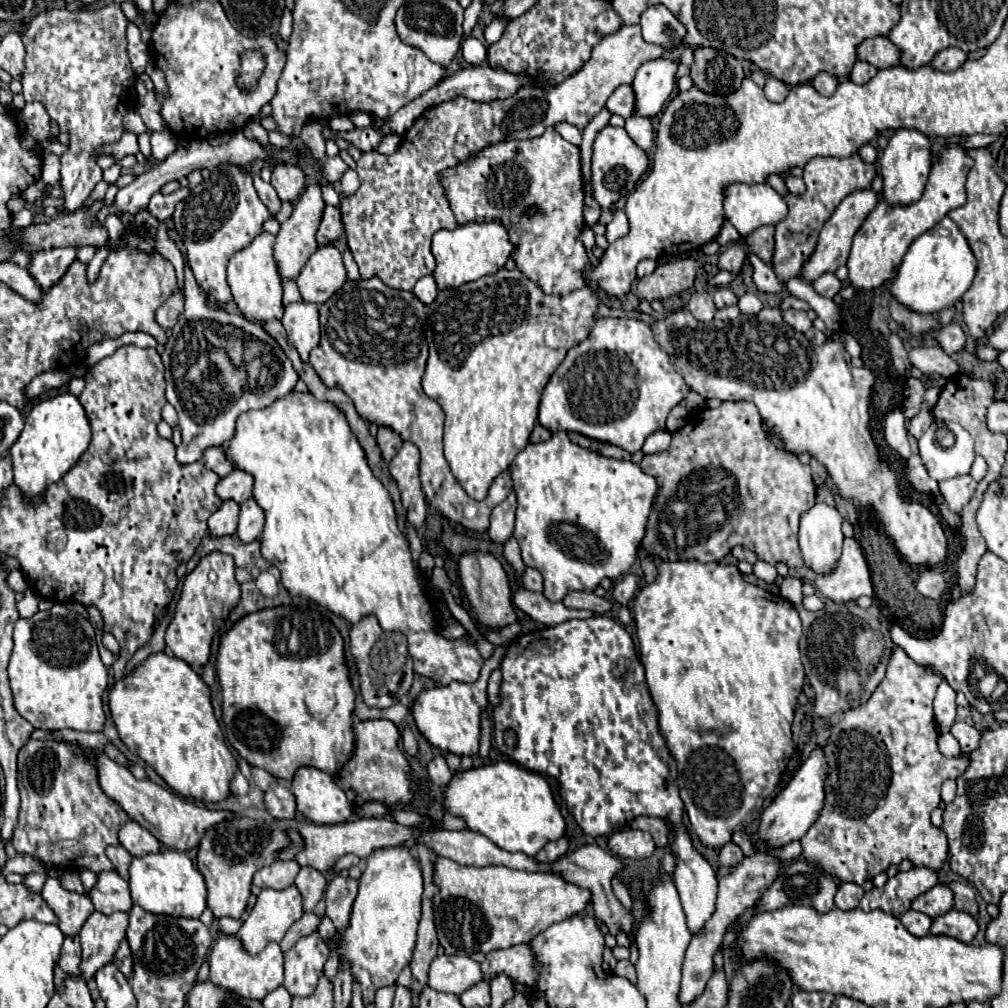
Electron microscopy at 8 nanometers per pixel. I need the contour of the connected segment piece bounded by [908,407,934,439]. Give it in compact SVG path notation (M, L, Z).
M932 407L922 409L920 413L916 413L916 415L910 419L910 427L908 427L910 435L918 439L918 437L920 437L920 435L930 427L932 421L934 421L934 417L932 417Z

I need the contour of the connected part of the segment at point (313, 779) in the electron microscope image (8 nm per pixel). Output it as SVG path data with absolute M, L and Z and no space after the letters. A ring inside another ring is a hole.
M314 767L298 769L292 779L292 793L296 797L296 809L312 823L344 823L354 813L352 803L336 785L334 777Z

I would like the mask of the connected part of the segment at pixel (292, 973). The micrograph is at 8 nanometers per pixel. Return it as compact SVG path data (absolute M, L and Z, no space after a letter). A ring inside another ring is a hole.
M318 933L302 937L296 947L284 953L284 987L290 995L308 997L314 993L328 959L328 945Z

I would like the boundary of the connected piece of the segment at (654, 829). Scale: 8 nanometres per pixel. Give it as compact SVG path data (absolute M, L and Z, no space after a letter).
M638 817L638 819L634 819L632 823L628 823L628 827L648 831L648 833L654 837L656 847L666 847L666 843L668 843L666 823L664 823L662 819L658 819L658 817Z

